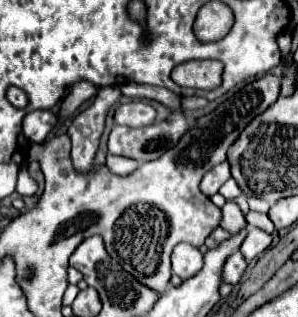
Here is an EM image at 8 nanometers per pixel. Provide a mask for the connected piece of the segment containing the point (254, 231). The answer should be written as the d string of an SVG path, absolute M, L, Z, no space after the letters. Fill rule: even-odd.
M249 227L249 233L247 233L247 237L245 237L243 245L241 245L241 251L243 251L245 259L251 261L257 255L261 255L271 245L271 239L273 237L269 233L265 233L265 231L257 229L257 227Z

